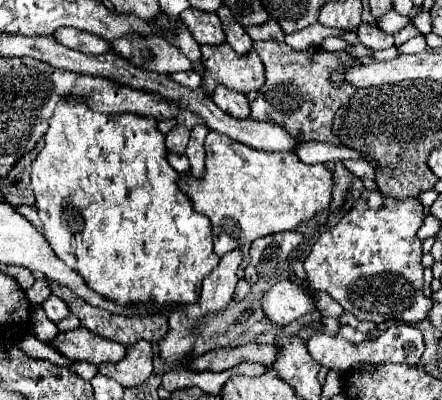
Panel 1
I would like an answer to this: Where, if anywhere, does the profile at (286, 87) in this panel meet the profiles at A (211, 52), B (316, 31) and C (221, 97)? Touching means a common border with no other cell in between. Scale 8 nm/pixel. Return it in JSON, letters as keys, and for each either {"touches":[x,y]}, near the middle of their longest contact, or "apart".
{"A":{"touches":[263,67]},"B":{"touches":[297,49]},"C":{"touches":[249,110]}}

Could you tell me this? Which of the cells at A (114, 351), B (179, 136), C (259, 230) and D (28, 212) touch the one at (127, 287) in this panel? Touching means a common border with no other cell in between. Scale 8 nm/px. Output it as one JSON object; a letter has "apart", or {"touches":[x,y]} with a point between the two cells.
{"A":"apart","B":{"touches":[164,143]},"C":{"touches":[200,212]},"D":{"touches":[39,216]}}

